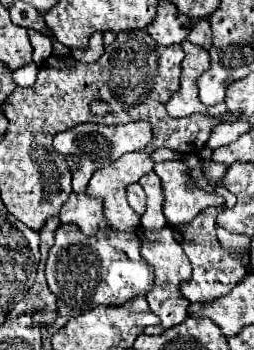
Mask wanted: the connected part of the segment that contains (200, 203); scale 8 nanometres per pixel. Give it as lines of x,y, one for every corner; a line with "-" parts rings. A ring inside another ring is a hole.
171,161
171,163
157,163
153,171
159,175
163,183
163,213
169,225
189,223
207,207
221,207
225,199
215,193
207,193
195,185
189,167
185,161

